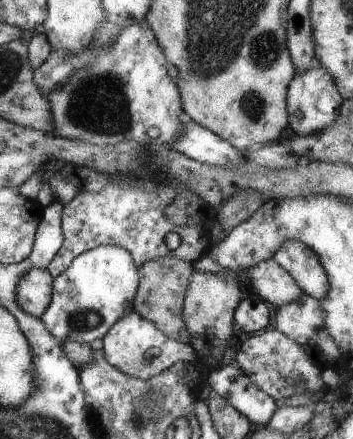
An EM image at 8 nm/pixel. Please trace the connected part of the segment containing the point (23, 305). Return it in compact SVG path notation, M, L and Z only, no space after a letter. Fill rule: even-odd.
M30 269L16 287L20 308L25 313L40 318L51 303L53 280L54 277L47 269Z

